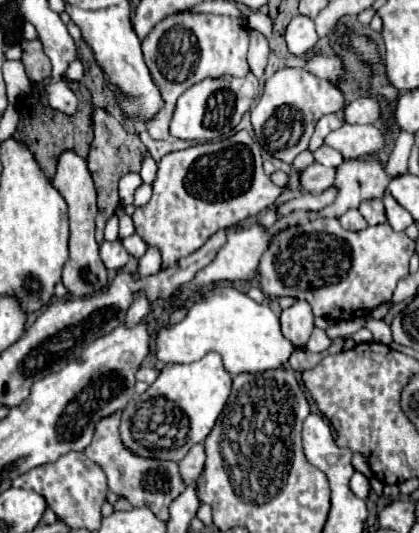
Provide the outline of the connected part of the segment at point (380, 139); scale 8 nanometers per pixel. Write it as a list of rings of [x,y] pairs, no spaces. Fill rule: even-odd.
[[[344,124],[336,132],[330,132],[324,144],[338,150],[344,160],[364,158],[384,148],[384,132],[374,124]]]

